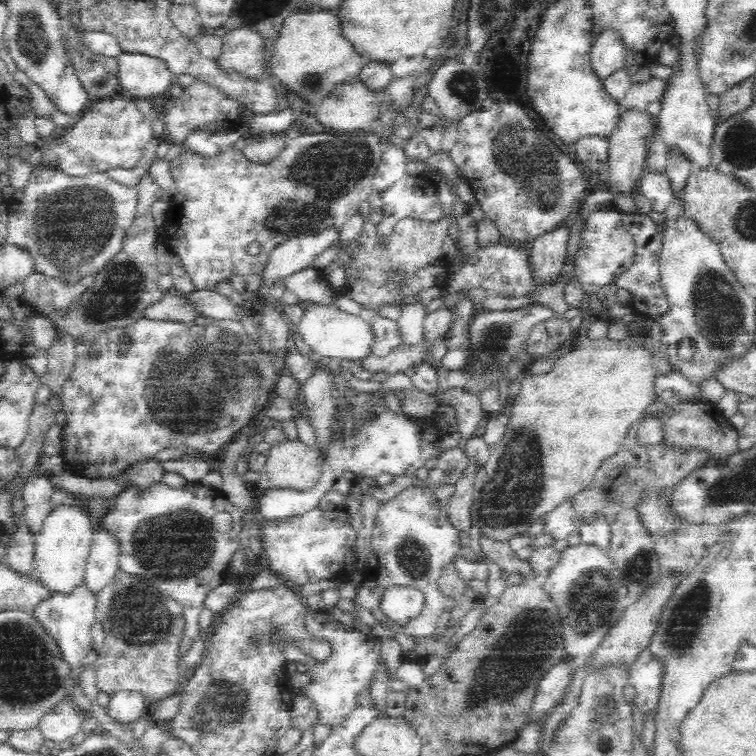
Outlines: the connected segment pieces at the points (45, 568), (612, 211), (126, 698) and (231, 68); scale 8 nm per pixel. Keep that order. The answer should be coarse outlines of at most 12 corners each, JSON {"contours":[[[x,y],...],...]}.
{"contours":[[[60,505],[35,535],[36,578],[53,595],[83,585],[96,524]],[[615,207],[589,214],[573,258],[585,294],[630,269],[635,240]],[[136,691],[112,694],[105,709],[124,724],[150,712]],[[227,31],[216,61],[224,72],[268,78],[264,39]]]}

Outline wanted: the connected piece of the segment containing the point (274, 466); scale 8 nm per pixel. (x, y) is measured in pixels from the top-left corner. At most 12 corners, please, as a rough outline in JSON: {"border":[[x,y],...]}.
{"border":[[300,440],[271,447],[255,485],[305,492],[322,476]]}

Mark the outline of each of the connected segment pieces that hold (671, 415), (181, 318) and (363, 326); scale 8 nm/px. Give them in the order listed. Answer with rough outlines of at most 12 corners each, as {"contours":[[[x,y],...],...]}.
{"contours":[[[704,398],[666,408],[663,442],[712,453],[740,450],[739,430]],[[166,291],[143,316],[191,323],[202,314],[185,296]],[[311,303],[298,335],[325,360],[372,354],[371,324]]]}

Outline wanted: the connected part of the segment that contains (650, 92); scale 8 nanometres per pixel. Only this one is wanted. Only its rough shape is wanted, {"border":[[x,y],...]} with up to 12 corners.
{"border":[[667,82],[632,83],[619,112],[644,112],[660,101]]}

